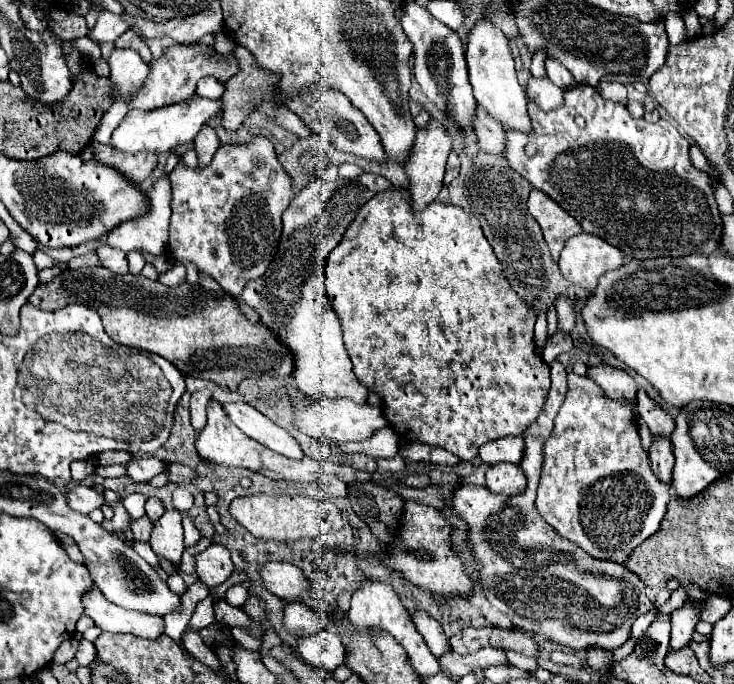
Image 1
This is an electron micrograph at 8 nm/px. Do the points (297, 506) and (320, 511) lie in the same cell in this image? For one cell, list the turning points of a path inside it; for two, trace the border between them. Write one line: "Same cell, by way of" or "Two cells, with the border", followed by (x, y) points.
Same cell, by way of (307, 515)

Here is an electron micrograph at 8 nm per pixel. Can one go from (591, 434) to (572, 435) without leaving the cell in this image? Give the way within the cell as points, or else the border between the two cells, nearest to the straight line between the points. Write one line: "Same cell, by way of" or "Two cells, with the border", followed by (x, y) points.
Same cell, by way of (581, 437)

